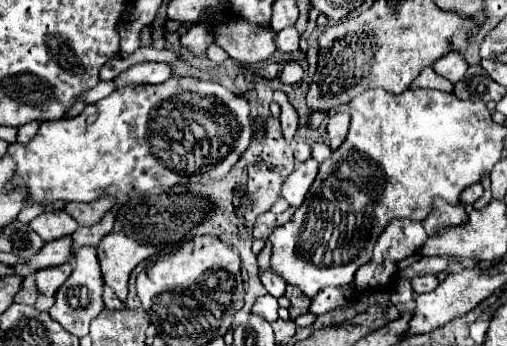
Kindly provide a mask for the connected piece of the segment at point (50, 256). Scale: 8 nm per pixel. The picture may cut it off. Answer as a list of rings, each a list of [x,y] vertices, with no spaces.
[[[62,237],[58,241],[50,241],[46,243],[40,253],[32,255],[26,263],[16,265],[16,273],[22,277],[28,277],[40,269],[48,269],[48,267],[56,267],[56,265],[64,265],[70,261],[70,245],[72,239],[70,237]]]

